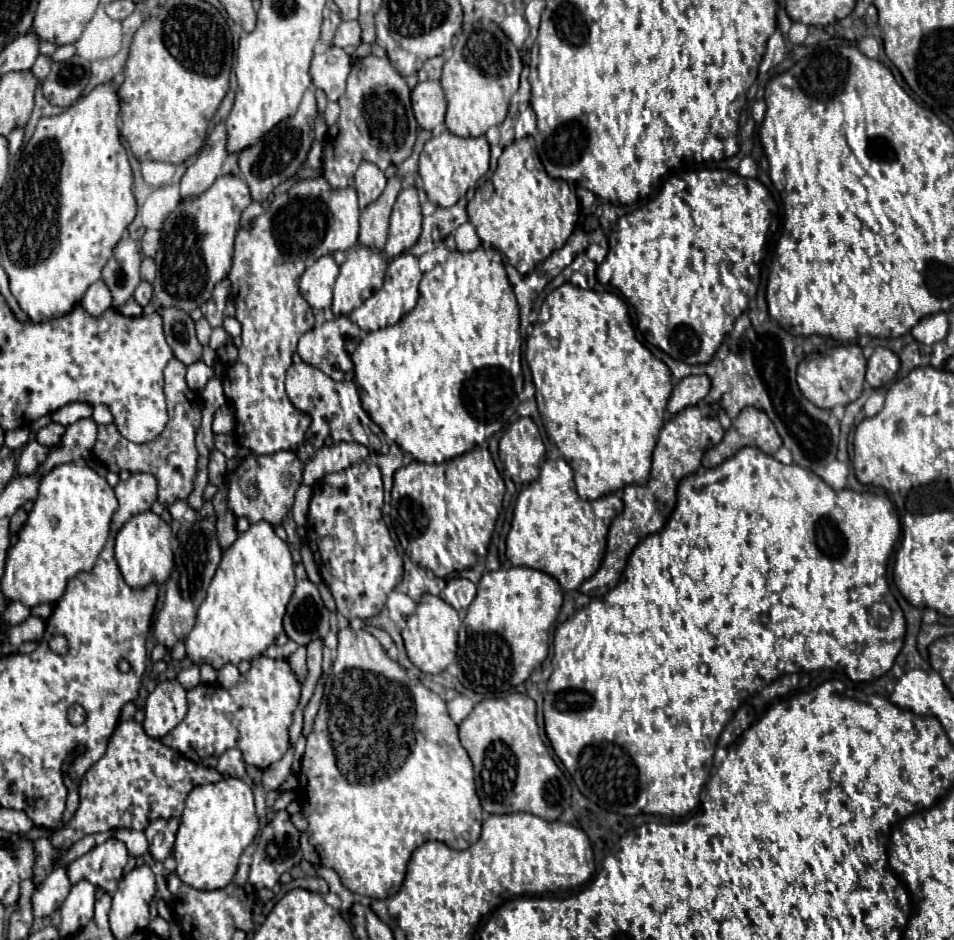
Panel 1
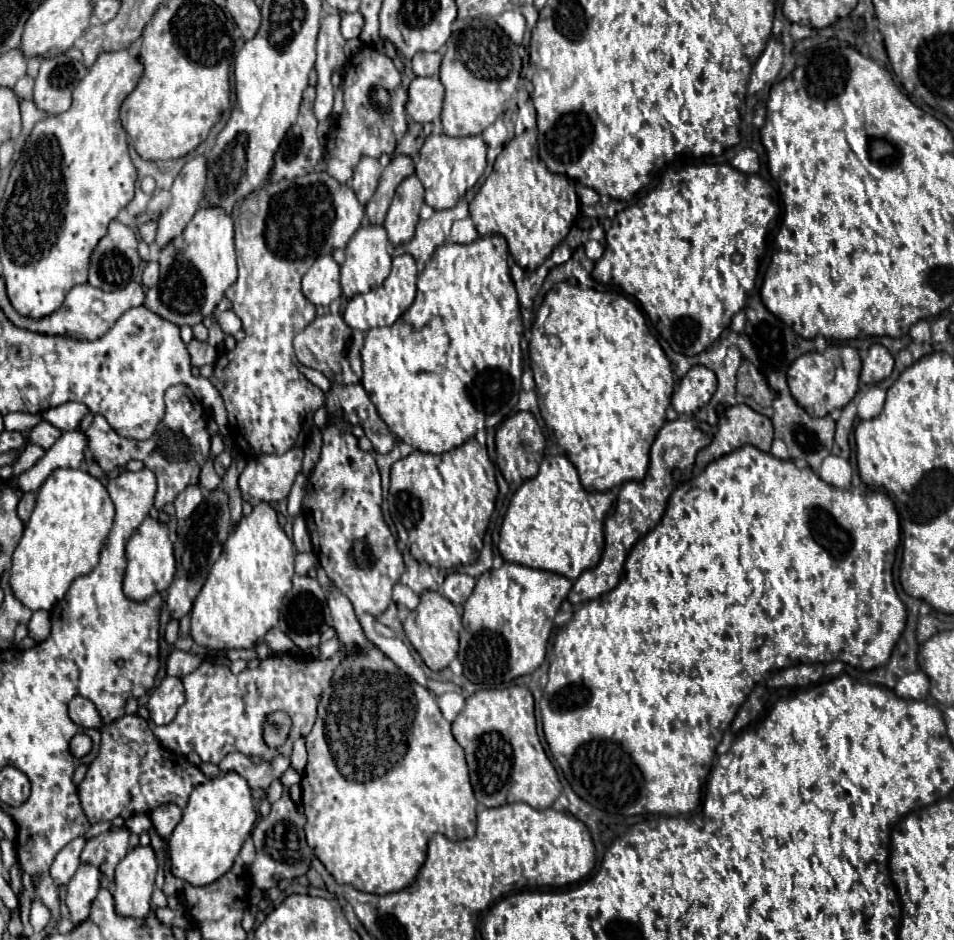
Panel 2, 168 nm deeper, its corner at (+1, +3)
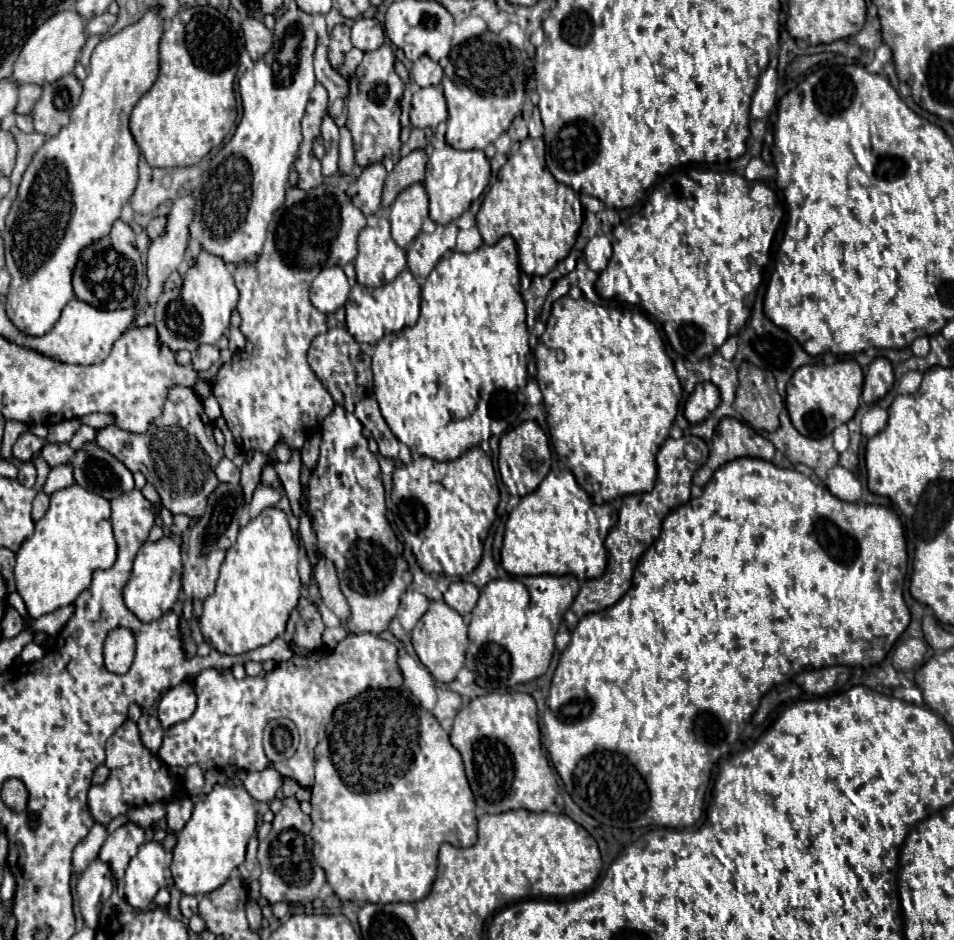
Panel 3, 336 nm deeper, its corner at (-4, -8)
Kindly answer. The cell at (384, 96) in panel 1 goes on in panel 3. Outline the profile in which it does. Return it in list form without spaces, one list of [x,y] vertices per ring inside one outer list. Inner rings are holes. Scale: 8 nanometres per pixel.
[[[380,46],[364,54],[364,60],[356,68],[354,78],[350,80],[348,96],[348,120],[346,128],[354,140],[356,164],[360,168],[382,162],[384,156],[398,156],[400,152],[400,100],[404,94],[404,84],[394,72],[396,56],[390,46]]]

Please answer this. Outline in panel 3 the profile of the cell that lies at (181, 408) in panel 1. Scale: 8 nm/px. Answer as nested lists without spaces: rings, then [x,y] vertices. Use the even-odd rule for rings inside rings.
[[[174,386],[168,392],[164,412],[156,418],[146,434],[128,434],[116,426],[106,426],[96,432],[96,444],[120,458],[130,472],[142,472],[146,480],[158,490],[162,506],[172,514],[188,514],[200,518],[206,508],[206,500],[218,486],[214,476],[216,464],[222,460],[224,450],[214,442],[214,424],[206,416],[202,400],[192,388]]]

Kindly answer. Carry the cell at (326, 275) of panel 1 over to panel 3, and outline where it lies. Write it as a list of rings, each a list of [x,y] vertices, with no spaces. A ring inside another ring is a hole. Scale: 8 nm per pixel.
[[[340,266],[324,268],[310,288],[310,302],[324,314],[332,314],[348,300],[350,286]]]

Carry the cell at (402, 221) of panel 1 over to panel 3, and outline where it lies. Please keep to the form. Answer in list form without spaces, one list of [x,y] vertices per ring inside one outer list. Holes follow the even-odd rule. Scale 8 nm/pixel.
[[[412,184],[398,194],[390,206],[392,238],[400,248],[408,248],[428,218],[428,196],[422,184]]]

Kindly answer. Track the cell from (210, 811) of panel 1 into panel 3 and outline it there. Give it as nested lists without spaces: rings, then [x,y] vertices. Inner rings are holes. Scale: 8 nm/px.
[[[214,786],[214,790],[202,796],[192,812],[192,818],[178,834],[178,842],[172,852],[172,878],[180,892],[202,896],[220,888],[234,868],[244,862],[246,844],[256,832],[256,810],[252,796],[236,786]]]

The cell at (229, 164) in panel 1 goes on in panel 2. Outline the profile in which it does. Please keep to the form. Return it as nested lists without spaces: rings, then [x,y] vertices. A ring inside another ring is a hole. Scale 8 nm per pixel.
[[[195,157],[189,163],[185,163],[181,173],[173,181],[169,189],[171,203],[157,219],[155,245],[159,249],[163,249],[171,239],[181,235],[191,217],[201,207],[205,175],[207,175],[205,157]]]

